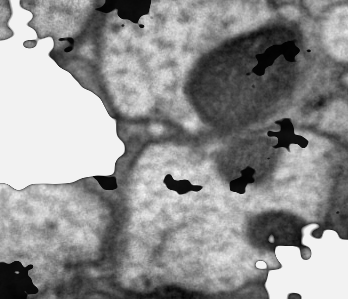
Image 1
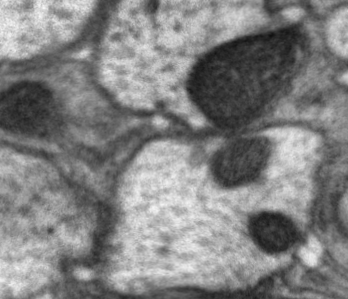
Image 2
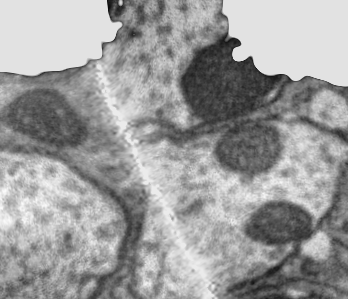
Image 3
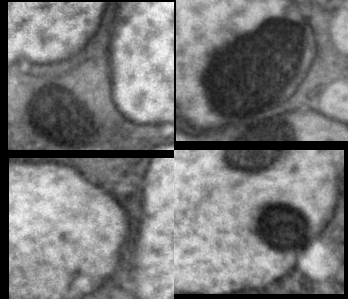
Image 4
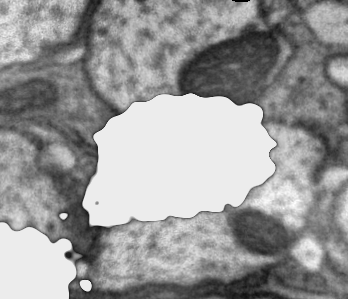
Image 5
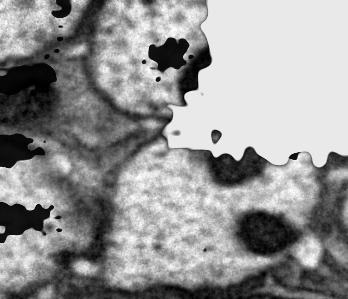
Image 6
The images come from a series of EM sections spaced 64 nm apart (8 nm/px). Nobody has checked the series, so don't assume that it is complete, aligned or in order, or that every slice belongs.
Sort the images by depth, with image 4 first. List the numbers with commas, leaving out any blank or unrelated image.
4, 3, 1, 2, 6, 5

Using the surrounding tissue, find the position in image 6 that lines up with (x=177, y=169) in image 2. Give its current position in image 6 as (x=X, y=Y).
(x=179, y=167)

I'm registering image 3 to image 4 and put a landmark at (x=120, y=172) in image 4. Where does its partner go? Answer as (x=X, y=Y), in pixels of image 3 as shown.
(x=120, y=171)

